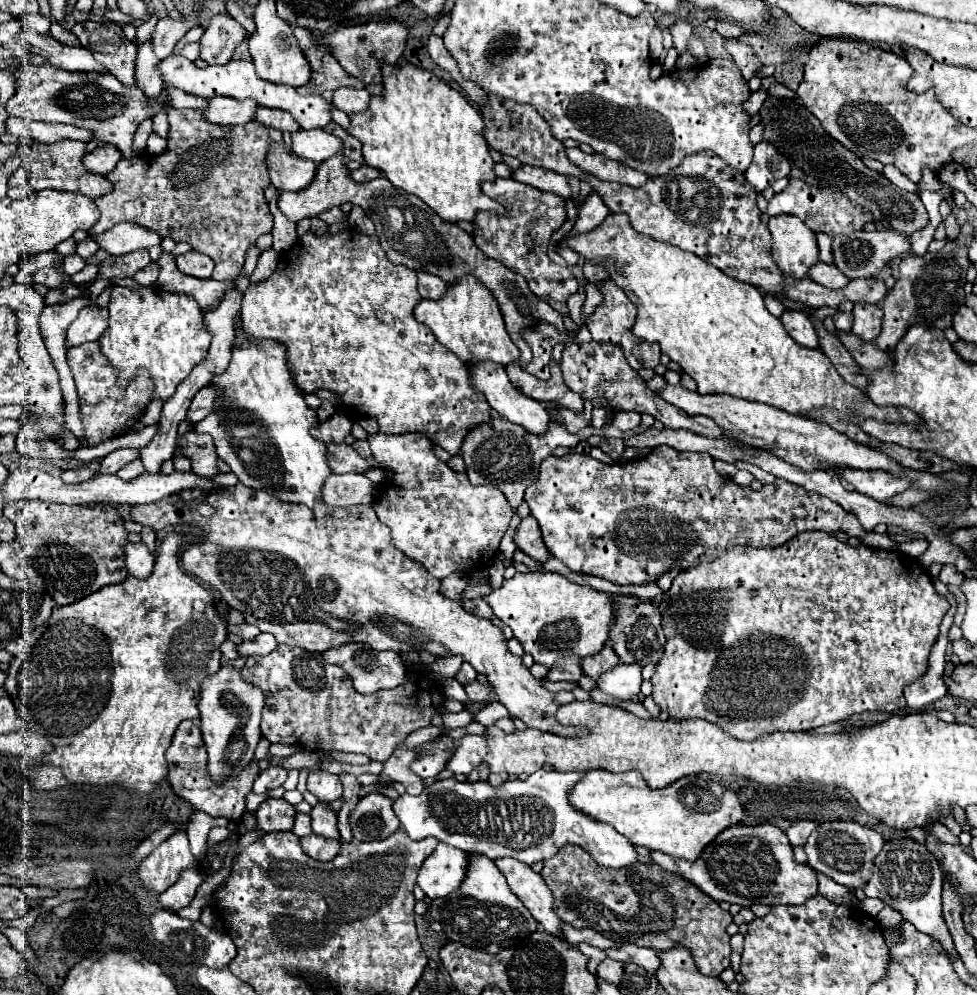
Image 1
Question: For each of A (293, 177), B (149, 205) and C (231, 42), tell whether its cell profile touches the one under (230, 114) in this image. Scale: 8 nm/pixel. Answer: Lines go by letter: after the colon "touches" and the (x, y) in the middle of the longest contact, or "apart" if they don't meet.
A: apart
B: touches (224, 124)
C: apart

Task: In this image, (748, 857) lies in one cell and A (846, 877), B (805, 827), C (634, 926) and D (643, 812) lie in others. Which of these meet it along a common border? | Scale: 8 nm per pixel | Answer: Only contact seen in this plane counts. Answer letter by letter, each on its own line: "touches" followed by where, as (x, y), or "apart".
A: touches (811, 868)
B: touches (788, 840)
C: touches (692, 883)
D: touches (702, 850)

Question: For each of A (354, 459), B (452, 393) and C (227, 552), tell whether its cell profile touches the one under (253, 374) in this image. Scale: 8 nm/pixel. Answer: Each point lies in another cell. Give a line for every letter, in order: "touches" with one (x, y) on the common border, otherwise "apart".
A: touches (326, 459)
B: touches (286, 355)
C: touches (278, 496)

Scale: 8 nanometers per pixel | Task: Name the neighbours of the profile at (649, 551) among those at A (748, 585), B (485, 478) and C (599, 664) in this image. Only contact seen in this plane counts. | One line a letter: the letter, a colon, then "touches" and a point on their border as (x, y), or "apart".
A: touches (773, 546)
B: touches (537, 477)
C: apart

